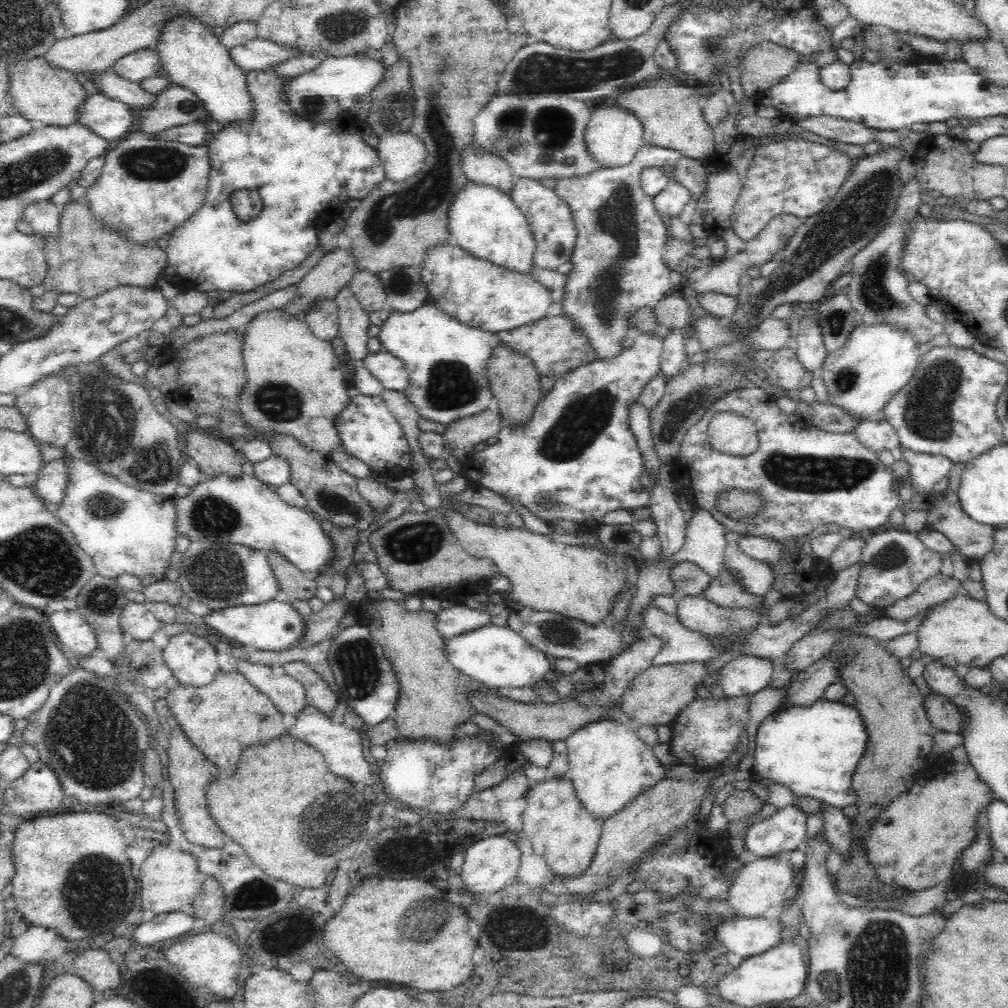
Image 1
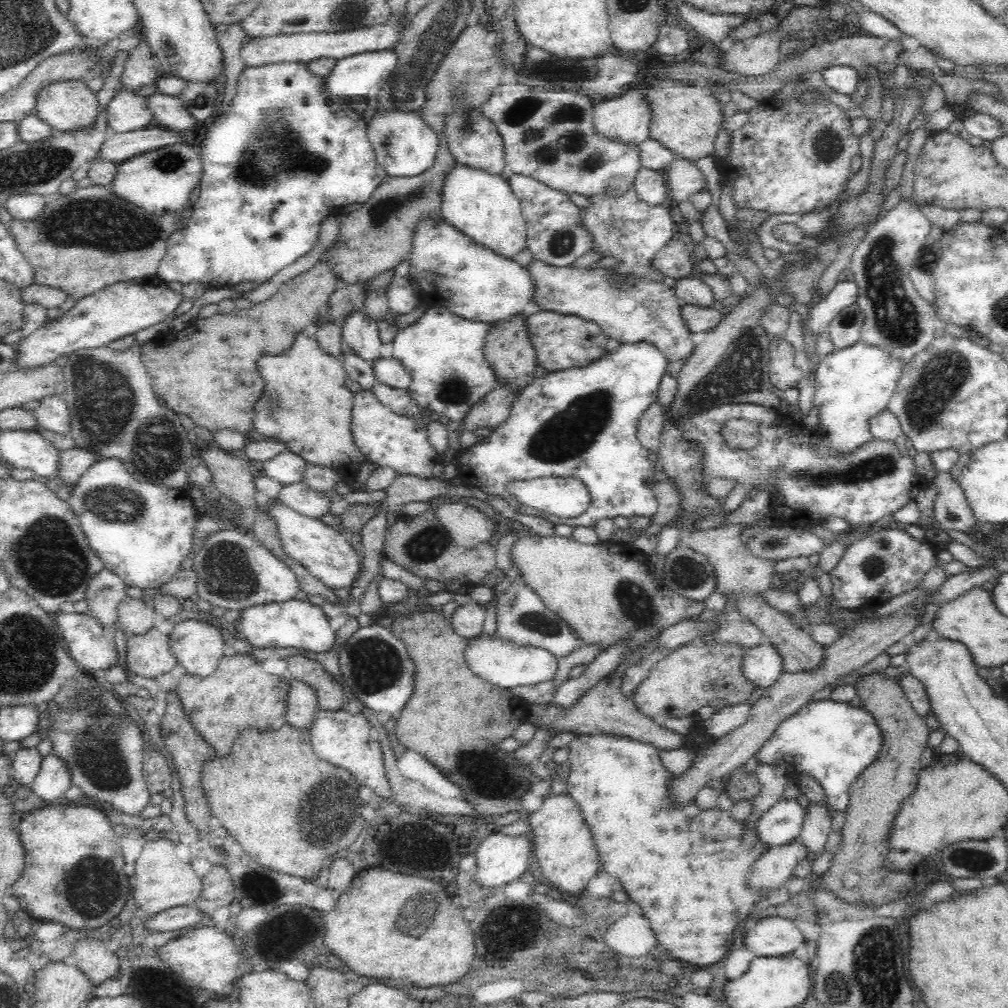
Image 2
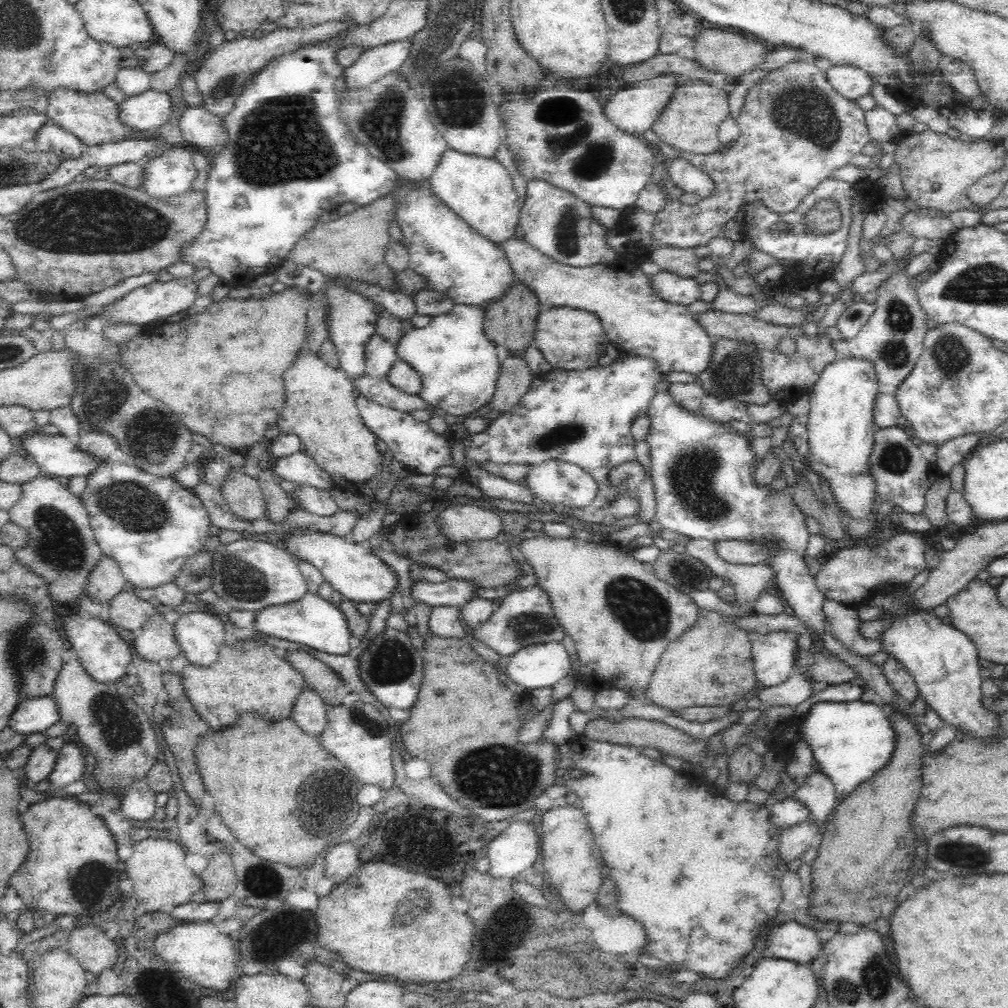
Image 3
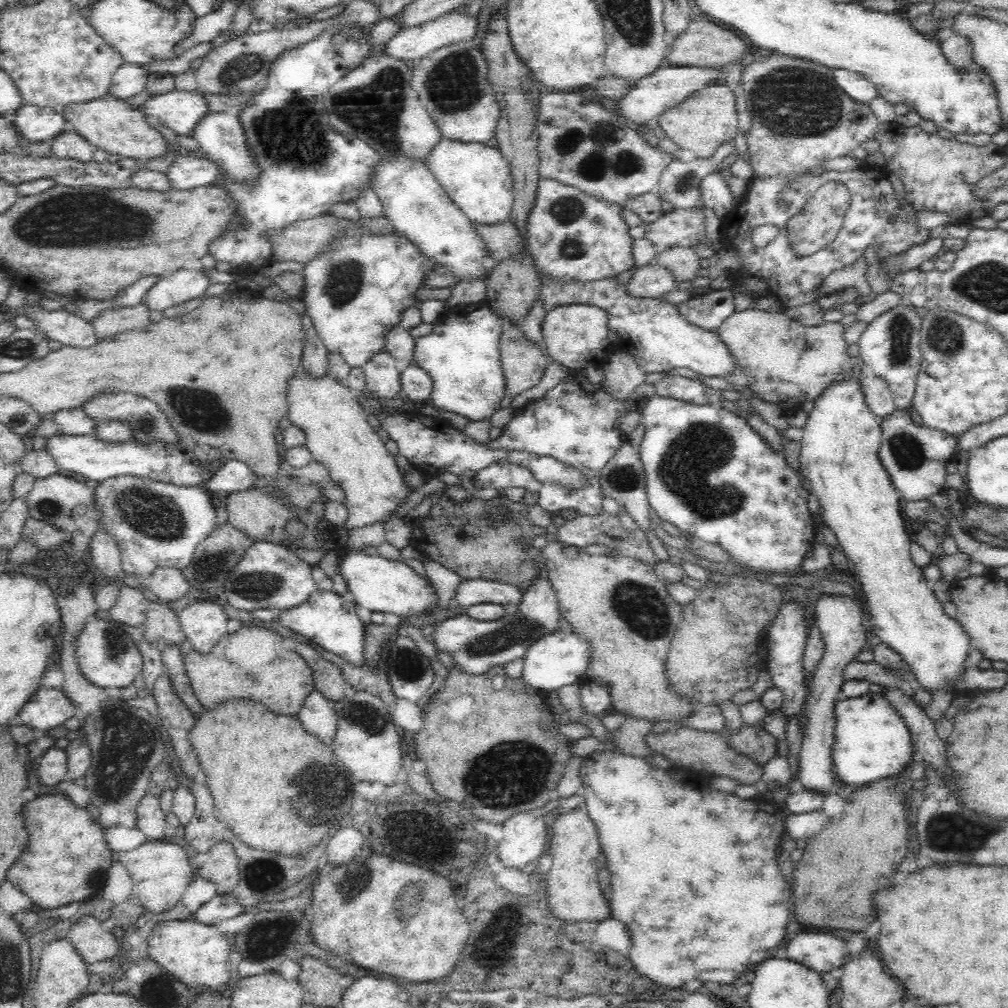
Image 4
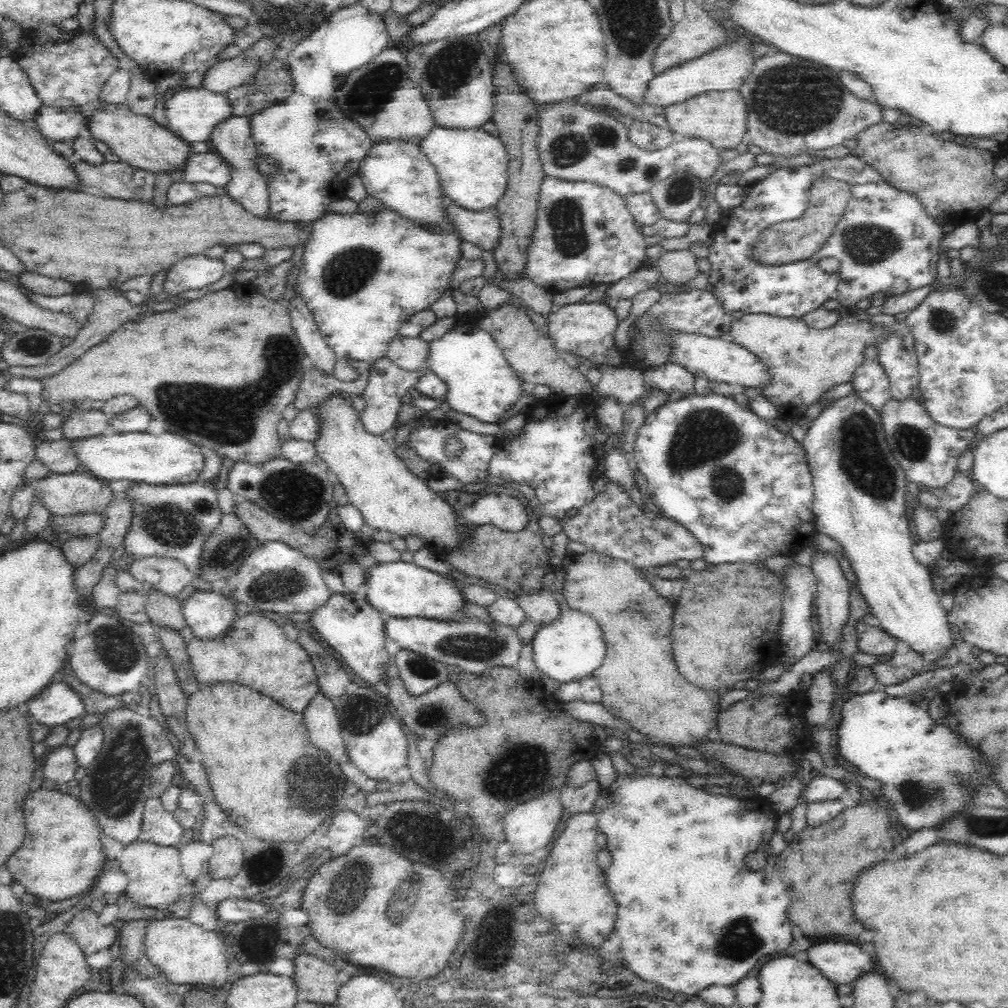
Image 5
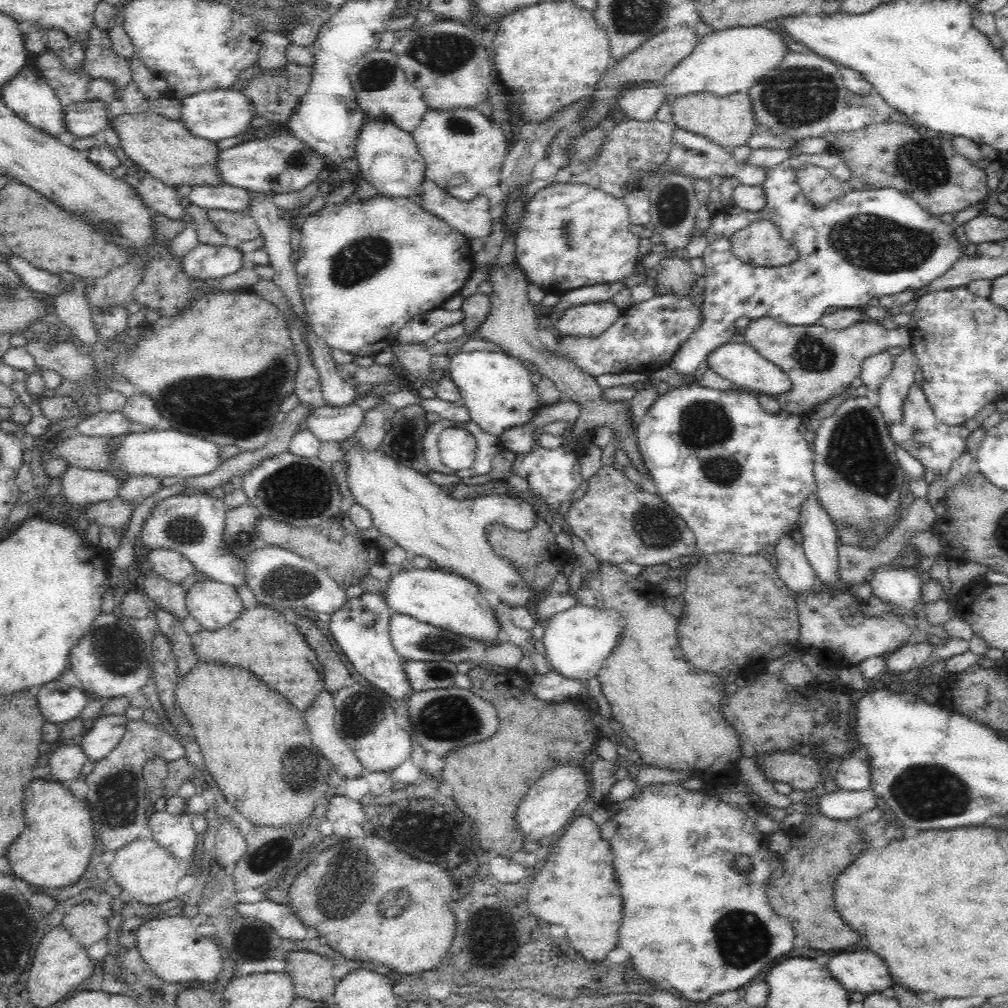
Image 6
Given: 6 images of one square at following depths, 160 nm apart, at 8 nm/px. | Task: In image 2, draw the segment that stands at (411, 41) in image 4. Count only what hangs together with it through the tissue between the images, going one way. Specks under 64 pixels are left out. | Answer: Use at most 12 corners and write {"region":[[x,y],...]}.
{"region":[[391,49],[338,60],[324,76],[324,93],[376,96],[396,64]]}

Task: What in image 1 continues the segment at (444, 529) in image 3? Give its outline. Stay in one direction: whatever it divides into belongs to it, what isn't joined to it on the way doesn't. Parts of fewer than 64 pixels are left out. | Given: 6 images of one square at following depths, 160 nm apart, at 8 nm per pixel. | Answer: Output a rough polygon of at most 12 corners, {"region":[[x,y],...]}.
{"region":[[451,509],[468,555],[523,608],[611,619],[624,554]]}

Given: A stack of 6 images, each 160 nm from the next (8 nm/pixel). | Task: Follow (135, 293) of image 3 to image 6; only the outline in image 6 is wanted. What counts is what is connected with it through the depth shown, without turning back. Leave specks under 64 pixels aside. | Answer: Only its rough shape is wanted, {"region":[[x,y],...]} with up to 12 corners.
{"region":[[200,243],[181,258],[205,282],[240,270],[236,247]]}

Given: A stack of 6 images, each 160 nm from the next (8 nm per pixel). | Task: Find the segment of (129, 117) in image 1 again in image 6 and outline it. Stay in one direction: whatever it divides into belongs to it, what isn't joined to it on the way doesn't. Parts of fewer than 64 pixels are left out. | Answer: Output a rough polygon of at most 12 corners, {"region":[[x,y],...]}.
{"region":[[232,87],[180,99],[180,118],[197,138],[242,134],[250,99]]}

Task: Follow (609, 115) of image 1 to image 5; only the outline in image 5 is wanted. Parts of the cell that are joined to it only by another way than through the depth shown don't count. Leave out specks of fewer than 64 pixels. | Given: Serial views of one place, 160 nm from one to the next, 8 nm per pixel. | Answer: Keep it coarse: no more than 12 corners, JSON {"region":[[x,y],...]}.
{"region":[[748,35],[648,82],[650,112],[738,89],[754,56]]}

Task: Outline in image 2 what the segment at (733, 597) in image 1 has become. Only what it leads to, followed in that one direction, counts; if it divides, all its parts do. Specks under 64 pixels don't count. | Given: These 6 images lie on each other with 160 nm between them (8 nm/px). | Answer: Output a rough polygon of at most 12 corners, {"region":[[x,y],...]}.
{"region":[[746,525],[680,531],[706,555],[716,592],[780,653],[783,671],[824,660],[808,628],[768,604],[776,560],[742,545]]}

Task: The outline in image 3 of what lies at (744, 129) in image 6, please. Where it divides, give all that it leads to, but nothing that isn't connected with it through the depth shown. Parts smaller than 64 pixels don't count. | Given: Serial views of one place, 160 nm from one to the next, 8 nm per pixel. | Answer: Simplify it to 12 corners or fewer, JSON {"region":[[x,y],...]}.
{"region":[[676,86],[651,130],[676,151],[716,152],[723,88]]}

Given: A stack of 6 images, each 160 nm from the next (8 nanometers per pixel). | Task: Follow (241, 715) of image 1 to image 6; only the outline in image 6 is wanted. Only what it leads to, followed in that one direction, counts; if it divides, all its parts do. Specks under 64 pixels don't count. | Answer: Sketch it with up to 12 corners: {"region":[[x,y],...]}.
{"region":[[269,607],[190,640],[250,671],[301,712],[324,690],[296,625]]}

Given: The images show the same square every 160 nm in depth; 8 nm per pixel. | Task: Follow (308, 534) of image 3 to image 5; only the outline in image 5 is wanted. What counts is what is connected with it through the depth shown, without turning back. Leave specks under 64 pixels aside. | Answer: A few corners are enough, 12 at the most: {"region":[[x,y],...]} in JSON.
{"region":[[402,561],[364,569],[383,617],[462,620],[445,575]]}

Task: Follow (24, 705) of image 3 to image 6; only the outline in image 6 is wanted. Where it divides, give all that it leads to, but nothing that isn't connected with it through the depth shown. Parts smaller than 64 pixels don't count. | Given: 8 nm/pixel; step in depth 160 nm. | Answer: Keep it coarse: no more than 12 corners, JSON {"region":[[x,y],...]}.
{"region":[[62,678],[35,692],[42,717],[75,719],[89,700]]}

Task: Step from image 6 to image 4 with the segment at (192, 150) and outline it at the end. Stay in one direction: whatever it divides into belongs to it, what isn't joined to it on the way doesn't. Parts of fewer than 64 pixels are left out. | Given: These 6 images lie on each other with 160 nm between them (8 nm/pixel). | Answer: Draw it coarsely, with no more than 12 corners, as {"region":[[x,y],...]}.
{"region":[[110,93],[62,108],[110,158],[143,164],[168,148],[154,123]]}

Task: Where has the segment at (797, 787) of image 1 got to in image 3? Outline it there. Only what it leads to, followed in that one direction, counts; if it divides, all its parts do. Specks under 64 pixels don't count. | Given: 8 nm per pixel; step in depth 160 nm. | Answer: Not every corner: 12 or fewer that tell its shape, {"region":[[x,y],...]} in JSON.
{"region":[[879,701],[809,704],[772,736],[799,738],[838,802],[894,752]]}

